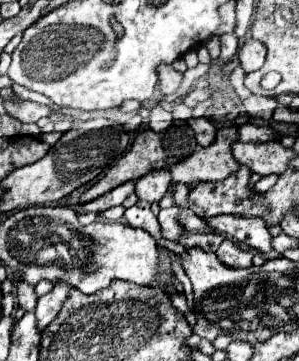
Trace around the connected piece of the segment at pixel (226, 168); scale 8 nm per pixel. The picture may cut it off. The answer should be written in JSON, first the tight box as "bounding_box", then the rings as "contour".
{"bounding_box":[170,126,240,184],"contour":[[[226,126],[218,130],[216,142],[208,148],[196,150],[190,158],[170,166],[172,180],[190,184],[194,180],[218,182],[240,168],[240,162],[232,156],[230,146],[238,142],[238,128]]]}

